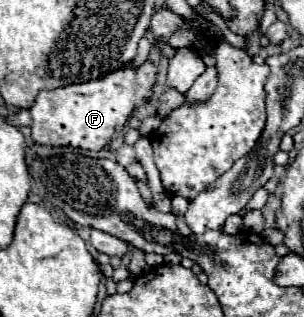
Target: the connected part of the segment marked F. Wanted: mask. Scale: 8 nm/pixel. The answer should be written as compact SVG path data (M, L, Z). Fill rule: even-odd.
M149 60L141 66L133 62L123 64L107 76L87 80L81 84L69 84L55 90L43 90L37 94L35 104L29 108L33 118L33 140L41 146L71 146L83 150L103 150L123 134L123 128L133 110L153 98L153 86L157 82L157 66Z

